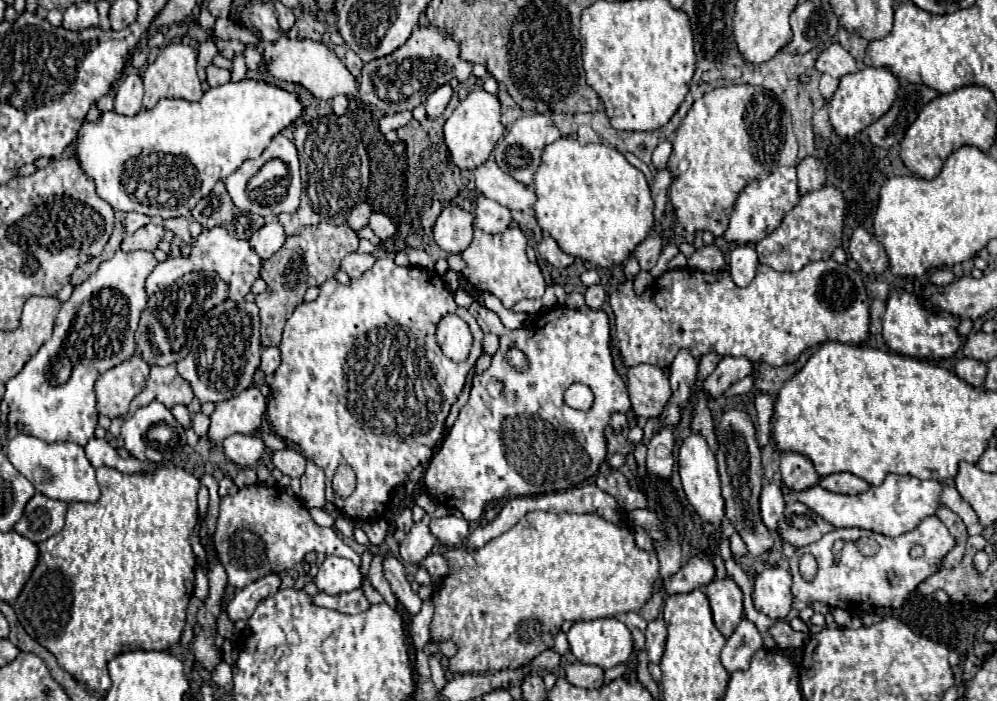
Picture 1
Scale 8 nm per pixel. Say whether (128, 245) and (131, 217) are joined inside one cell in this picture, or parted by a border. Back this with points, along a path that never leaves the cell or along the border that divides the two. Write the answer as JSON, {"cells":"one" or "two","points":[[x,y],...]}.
{"cells":"two","points":[[125,235],[133,234],[136,230],[155,221]]}

